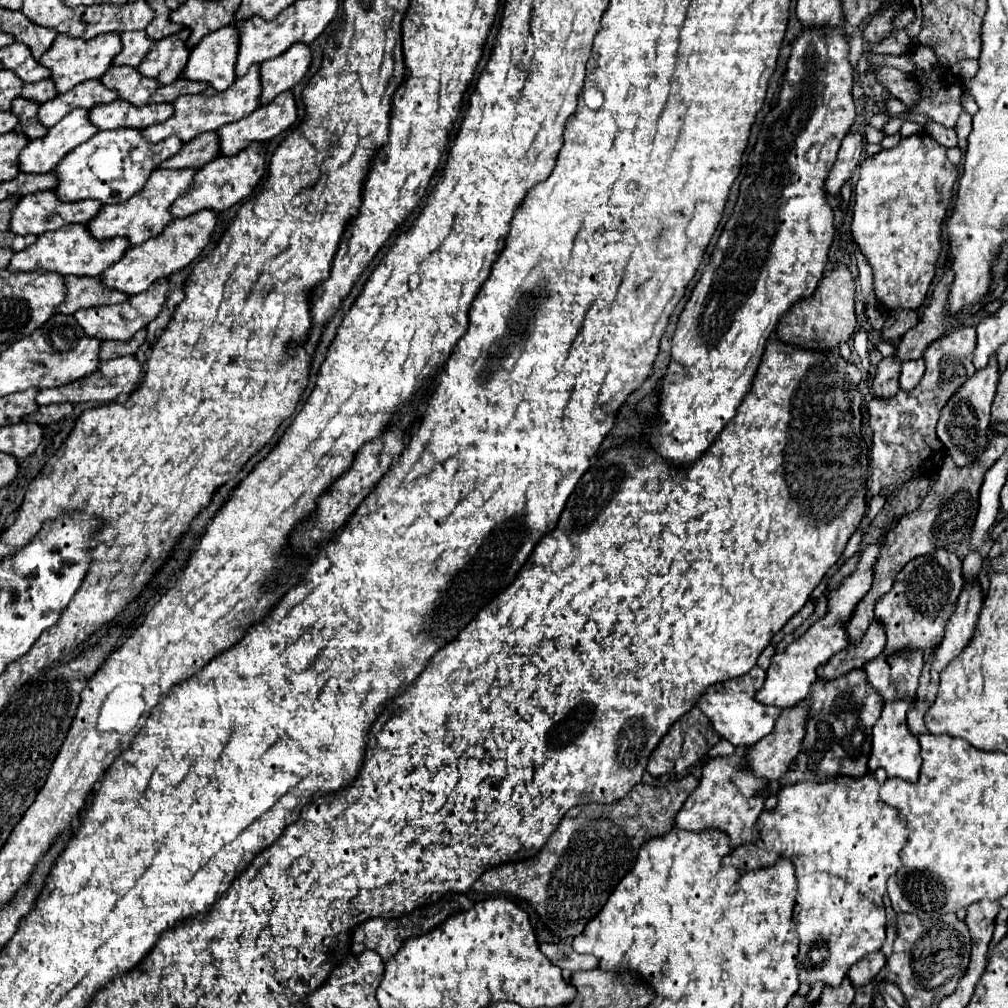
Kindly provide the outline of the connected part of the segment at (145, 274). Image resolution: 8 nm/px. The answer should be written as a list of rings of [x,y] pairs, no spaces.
[[[200,211],[200,213],[194,213],[186,219],[172,219],[160,235],[150,237],[146,243],[142,243],[138,247],[130,247],[118,263],[114,263],[106,271],[102,271],[100,281],[102,281],[102,285],[122,291],[126,295],[142,293],[156,279],[168,277],[180,269],[184,269],[186,265],[190,265],[200,255],[200,251],[208,245],[214,227],[216,227],[216,213],[214,211]]]

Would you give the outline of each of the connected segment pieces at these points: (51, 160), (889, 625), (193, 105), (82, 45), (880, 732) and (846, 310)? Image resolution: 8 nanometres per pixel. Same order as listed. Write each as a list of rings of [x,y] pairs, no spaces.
[[[74,111],[74,115],[66,115],[54,127],[50,127],[48,133],[42,139],[30,141],[22,149],[22,153],[18,155],[18,167],[20,167],[20,171],[22,173],[48,173],[48,171],[54,171],[54,167],[60,163],[60,159],[68,151],[72,151],[74,147],[82,145],[84,141],[88,141],[96,133],[94,127],[90,127],[90,123],[86,123],[86,115],[88,115],[88,111]]]
[[[938,549],[932,555],[922,555],[912,559],[902,567],[894,579],[894,587],[876,603],[876,619],[882,621],[886,631],[886,655],[892,655],[900,649],[920,649],[932,651],[944,637],[944,627],[950,615],[954,613],[956,599],[964,587],[962,579],[962,561],[956,553]]]
[[[250,67],[250,71],[242,79],[236,79],[226,91],[214,91],[212,87],[208,87],[198,95],[184,95],[184,97],[180,95],[172,103],[174,105],[174,119],[170,117],[160,125],[152,125],[152,127],[144,129],[142,137],[150,143],[160,143],[162,139],[168,139],[174,133],[182,143],[188,143],[190,139],[194,139],[200,133],[216,131],[222,125],[228,125],[228,123],[234,123],[234,121],[248,117],[260,105],[258,91],[262,91],[262,87],[258,83],[258,69],[260,67]]]
[[[58,35],[46,55],[42,55],[40,63],[52,71],[56,91],[66,93],[86,79],[100,79],[120,49],[120,35],[98,35],[98,39],[90,39],[90,43],[86,43],[84,39],[72,39],[68,35]]]
[[[902,697],[902,699],[894,699],[894,701],[886,701],[882,707],[882,715],[878,719],[878,723],[874,725],[872,731],[872,753],[870,753],[870,761],[868,761],[868,769],[876,771],[878,767],[884,767],[888,777],[902,777],[906,781],[916,781],[918,773],[920,773],[920,765],[922,765],[922,757],[920,757],[920,743],[918,739],[910,733],[908,725],[906,725],[906,713],[912,707],[914,697]]]
[[[838,265],[836,269],[828,271],[822,281],[818,283],[816,291],[806,297],[796,301],[780,319],[778,323],[778,337],[786,343],[792,343],[802,349],[816,349],[822,343],[822,349],[826,347],[824,343],[830,343],[830,349],[840,345],[842,341],[848,341],[854,331],[856,331],[856,311],[854,311],[854,279],[848,269],[848,265]]]

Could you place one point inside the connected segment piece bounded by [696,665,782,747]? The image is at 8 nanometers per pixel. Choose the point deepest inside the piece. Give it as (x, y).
(733, 712)

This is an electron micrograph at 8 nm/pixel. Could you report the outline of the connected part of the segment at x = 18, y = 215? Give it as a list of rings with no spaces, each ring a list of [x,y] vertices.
[[[40,191],[40,195],[26,195],[18,201],[12,209],[10,231],[14,235],[40,235],[68,223],[86,225],[100,211],[100,207],[100,203],[90,199],[62,203],[56,191]]]

